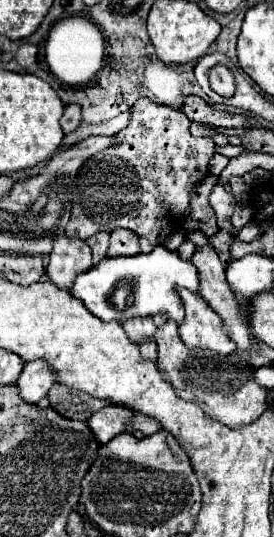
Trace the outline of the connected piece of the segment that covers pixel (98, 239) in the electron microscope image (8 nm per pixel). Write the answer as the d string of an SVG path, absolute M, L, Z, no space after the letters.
M99 232L87 240L87 244L93 250L93 264L99 264L107 256L107 246L109 246L109 234Z

